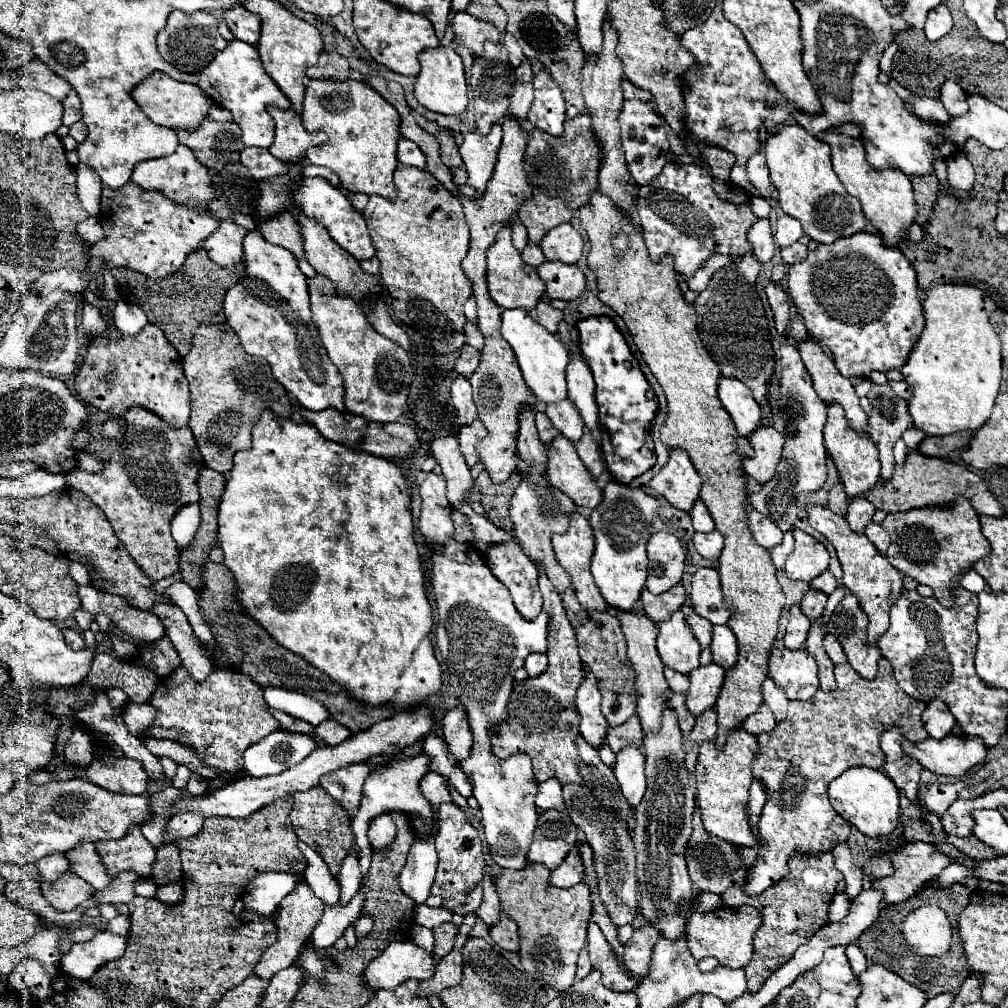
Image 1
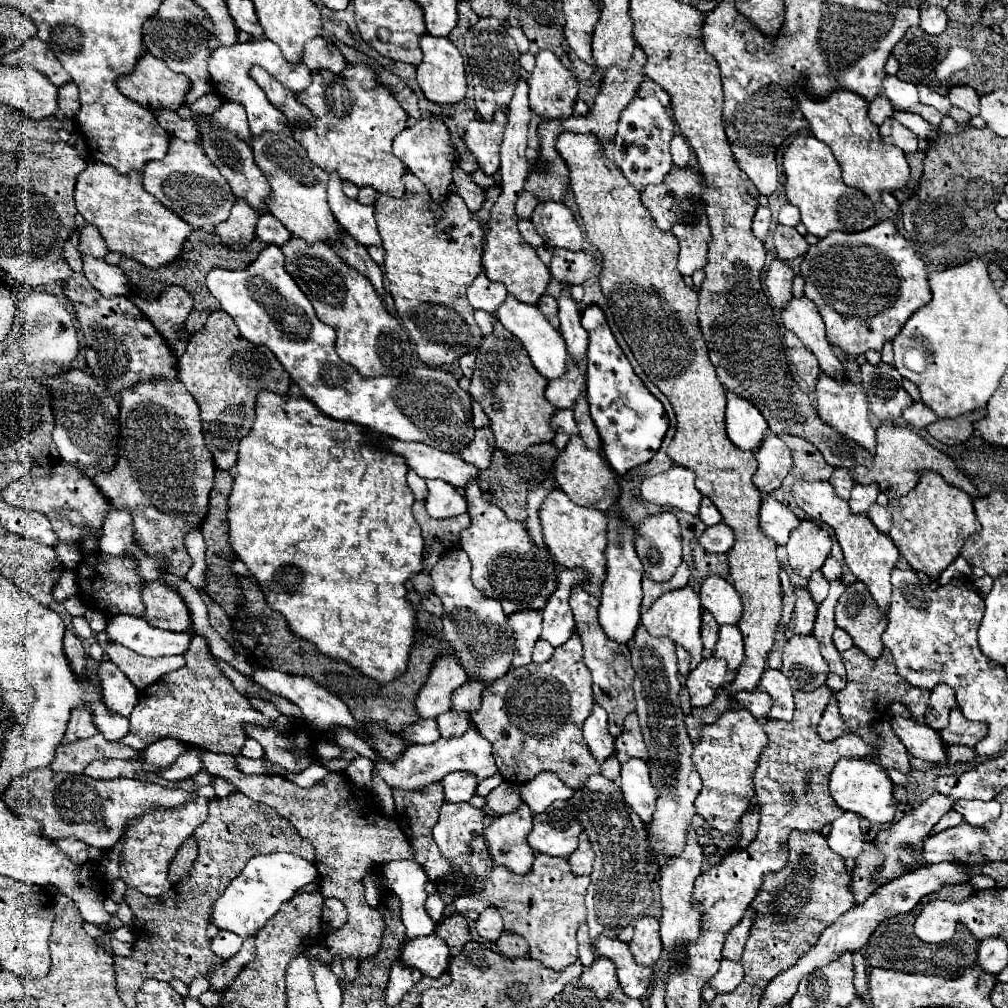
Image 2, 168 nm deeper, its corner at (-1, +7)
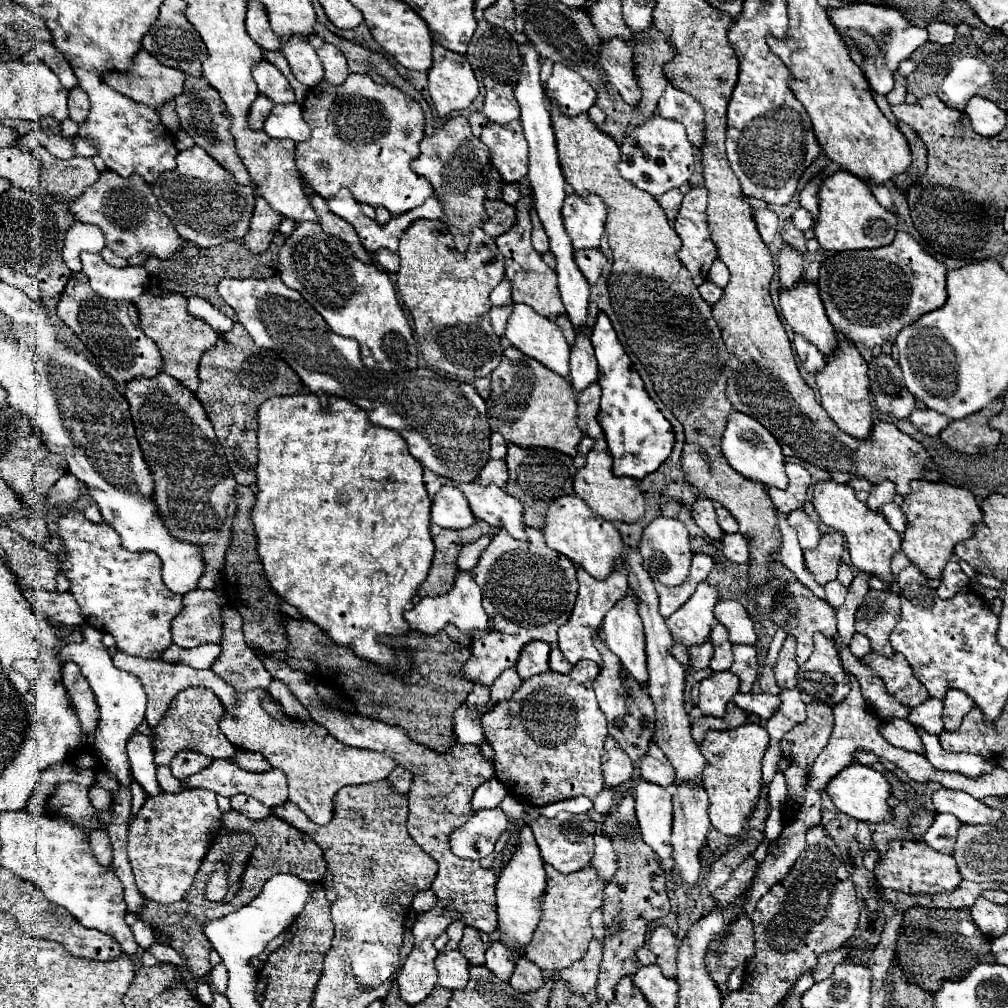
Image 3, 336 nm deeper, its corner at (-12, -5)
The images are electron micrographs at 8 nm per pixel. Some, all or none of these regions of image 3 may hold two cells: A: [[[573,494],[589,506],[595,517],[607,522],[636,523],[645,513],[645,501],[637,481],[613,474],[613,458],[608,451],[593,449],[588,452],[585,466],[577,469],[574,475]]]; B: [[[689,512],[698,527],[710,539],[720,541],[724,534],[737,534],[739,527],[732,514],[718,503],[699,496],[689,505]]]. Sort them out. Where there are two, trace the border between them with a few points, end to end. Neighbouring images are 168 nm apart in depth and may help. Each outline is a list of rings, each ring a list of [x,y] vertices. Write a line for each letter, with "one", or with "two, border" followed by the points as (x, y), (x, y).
A: one
B: two, border (715, 503), (714, 511), (717, 524), (725, 533)

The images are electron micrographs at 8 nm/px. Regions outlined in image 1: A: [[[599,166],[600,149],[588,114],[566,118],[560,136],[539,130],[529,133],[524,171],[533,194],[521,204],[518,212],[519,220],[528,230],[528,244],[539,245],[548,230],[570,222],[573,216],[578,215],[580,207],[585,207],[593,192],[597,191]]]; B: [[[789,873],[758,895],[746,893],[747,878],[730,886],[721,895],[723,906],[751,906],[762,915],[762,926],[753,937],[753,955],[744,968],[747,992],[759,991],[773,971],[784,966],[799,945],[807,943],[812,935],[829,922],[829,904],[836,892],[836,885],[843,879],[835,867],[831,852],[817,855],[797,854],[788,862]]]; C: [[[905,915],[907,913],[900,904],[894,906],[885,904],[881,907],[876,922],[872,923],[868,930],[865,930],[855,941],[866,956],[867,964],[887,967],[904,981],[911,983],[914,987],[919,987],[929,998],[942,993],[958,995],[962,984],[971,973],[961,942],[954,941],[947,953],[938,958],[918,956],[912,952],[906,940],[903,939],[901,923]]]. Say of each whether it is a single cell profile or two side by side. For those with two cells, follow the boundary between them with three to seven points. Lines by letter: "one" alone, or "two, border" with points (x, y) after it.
A: one
B: one
C: one

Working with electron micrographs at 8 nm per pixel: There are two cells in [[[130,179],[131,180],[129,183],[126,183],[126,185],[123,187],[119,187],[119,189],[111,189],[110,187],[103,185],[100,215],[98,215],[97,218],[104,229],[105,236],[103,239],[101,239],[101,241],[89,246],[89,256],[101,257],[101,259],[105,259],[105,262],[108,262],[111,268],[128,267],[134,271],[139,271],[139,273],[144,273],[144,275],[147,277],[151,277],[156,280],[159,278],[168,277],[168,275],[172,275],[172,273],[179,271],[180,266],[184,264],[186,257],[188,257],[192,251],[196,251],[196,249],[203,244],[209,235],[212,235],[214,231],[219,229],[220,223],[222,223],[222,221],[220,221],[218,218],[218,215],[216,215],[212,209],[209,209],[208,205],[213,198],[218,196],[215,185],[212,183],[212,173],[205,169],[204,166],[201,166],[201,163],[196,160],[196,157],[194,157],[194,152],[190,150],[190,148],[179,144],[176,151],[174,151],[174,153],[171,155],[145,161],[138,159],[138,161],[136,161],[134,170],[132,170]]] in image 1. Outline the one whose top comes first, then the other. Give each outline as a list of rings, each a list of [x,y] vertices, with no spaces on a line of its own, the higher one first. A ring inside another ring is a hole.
[[[181,144],[171,155],[145,161],[138,159],[130,179],[146,191],[160,191],[160,194],[166,195],[173,202],[189,205],[197,210],[209,208],[208,203],[218,196],[215,185],[212,183],[212,173],[201,166],[190,148]]]
[[[132,180],[119,189],[103,185],[101,194],[97,218],[105,236],[89,246],[89,256],[105,259],[111,268],[128,267],[156,280],[179,271],[186,257],[222,223],[212,209],[197,210],[175,203],[160,191],[146,191]]]

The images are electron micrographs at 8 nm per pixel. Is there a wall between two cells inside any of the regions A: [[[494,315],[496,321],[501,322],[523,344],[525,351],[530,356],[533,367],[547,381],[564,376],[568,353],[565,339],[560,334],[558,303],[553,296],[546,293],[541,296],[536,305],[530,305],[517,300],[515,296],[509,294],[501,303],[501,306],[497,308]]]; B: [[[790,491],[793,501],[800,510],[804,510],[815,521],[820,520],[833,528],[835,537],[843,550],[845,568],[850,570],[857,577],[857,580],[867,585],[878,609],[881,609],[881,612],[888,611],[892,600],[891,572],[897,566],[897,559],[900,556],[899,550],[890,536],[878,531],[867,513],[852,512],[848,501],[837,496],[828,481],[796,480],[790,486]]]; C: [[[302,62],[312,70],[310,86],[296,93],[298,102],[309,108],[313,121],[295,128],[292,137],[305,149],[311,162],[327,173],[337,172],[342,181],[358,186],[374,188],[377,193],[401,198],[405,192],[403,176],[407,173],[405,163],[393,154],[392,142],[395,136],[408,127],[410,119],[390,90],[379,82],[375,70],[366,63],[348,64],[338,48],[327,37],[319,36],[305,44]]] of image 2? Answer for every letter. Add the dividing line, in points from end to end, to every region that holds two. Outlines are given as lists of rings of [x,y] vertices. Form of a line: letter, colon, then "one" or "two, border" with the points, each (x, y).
A: two, border (536, 304), (536, 307), (544, 317), (555, 328), (559, 329)
B: one
C: two, border (347, 63), (337, 74), (328, 69), (312, 72)

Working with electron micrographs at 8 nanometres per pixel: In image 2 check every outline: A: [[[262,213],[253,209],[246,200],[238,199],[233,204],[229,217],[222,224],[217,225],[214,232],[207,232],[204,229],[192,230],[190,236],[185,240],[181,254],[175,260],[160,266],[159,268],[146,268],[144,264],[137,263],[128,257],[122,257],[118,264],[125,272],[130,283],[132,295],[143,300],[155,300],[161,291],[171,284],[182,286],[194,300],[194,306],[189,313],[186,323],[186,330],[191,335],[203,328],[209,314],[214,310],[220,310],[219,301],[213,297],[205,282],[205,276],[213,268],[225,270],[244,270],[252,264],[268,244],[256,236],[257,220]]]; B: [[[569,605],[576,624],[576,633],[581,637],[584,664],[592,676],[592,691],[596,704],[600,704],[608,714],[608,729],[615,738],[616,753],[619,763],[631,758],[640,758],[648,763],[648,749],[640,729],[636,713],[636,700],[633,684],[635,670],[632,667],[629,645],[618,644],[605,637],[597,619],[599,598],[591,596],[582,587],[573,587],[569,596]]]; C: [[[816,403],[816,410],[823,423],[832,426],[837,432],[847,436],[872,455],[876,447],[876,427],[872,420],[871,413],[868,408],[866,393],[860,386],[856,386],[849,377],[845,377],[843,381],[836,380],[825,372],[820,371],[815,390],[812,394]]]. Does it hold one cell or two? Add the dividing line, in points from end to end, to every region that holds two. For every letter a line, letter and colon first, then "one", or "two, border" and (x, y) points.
A: two, border (215, 231), (222, 243), (234, 249), (245, 247), (255, 234)
B: two, border (635, 712), (630, 712), (624, 718), (622, 732), (616, 739)
C: one

